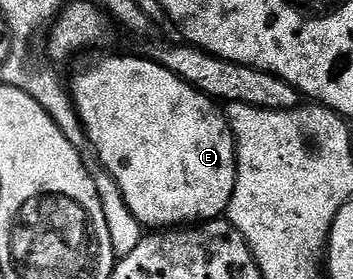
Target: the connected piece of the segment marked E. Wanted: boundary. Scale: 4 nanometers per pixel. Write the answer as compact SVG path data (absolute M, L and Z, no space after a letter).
M105 56L102 60L94 62L90 68L85 68L71 82L71 95L73 106L76 108L81 124L89 139L88 147L97 151L101 159L100 167L115 178L119 190L123 190L123 198L135 214L139 223L149 230L169 230L174 226L193 226L198 222L208 222L224 217L229 210L231 194L235 190L235 178L237 177L237 145L233 142L233 132L229 129L229 122L225 119L225 113L210 96L205 96L199 90L195 90L187 82L183 82L171 70L167 70L162 64L141 56Z

